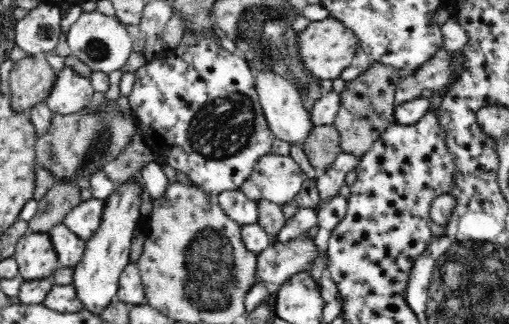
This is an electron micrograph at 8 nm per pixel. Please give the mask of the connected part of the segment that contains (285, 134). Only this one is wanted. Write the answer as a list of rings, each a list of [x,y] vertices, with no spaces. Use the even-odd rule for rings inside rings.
[[[267,70],[267,72],[259,72],[254,75],[255,90],[259,95],[262,111],[267,119],[267,124],[275,138],[286,140],[290,145],[302,146],[307,135],[310,134],[314,124],[311,122],[310,111],[304,107],[303,100],[297,90],[297,86],[293,85],[287,78]]]

